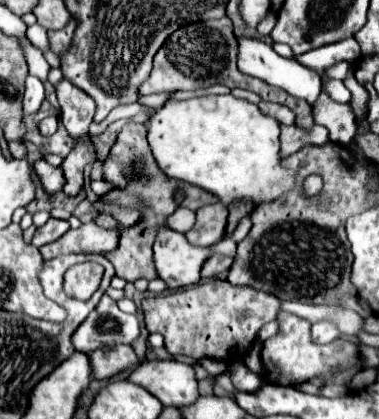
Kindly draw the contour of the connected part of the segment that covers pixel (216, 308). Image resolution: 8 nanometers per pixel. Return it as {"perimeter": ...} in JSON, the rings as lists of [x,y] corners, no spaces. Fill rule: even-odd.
{"perimeter":[[[208,280],[168,296],[158,294],[142,300],[146,330],[162,334],[164,346],[172,356],[182,354],[196,360],[202,356],[224,362],[242,360],[260,328],[274,320],[278,310],[280,300],[274,294],[250,286],[232,286],[228,280]]]}

